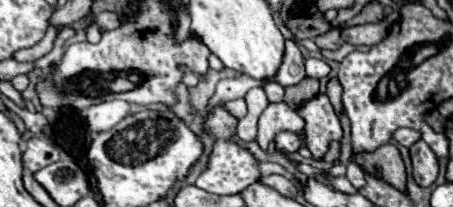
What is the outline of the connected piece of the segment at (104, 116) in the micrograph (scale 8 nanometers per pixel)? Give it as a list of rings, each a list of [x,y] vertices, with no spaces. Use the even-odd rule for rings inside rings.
[[[111,100],[103,104],[95,104],[87,110],[87,128],[91,132],[107,132],[115,124],[119,124],[129,114],[129,104],[123,100]]]

